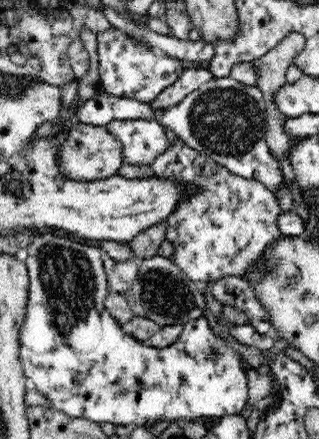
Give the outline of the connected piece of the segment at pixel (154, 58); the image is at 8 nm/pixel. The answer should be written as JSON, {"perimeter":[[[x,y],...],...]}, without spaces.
{"perimeter":[[[110,26],[98,33],[99,84],[100,91],[109,95],[129,97],[141,103],[151,103],[162,91],[178,81],[184,66],[178,58],[173,58],[155,48],[148,47],[126,32]]]}

